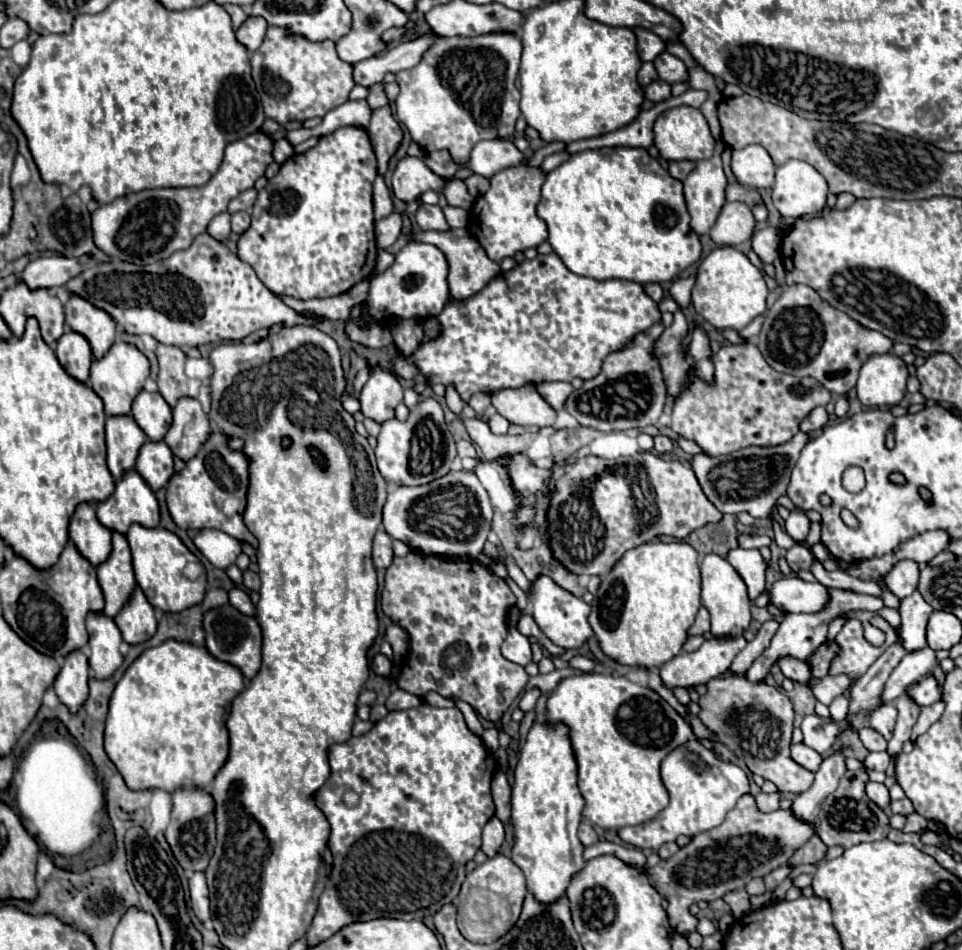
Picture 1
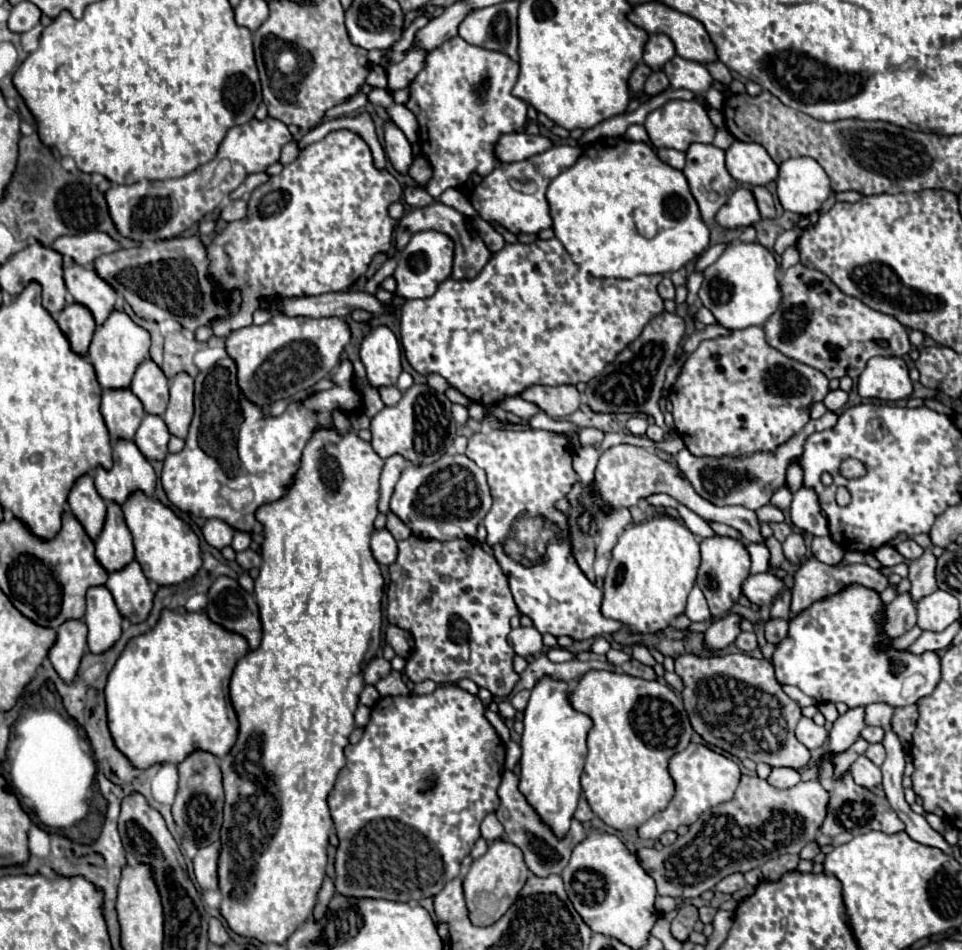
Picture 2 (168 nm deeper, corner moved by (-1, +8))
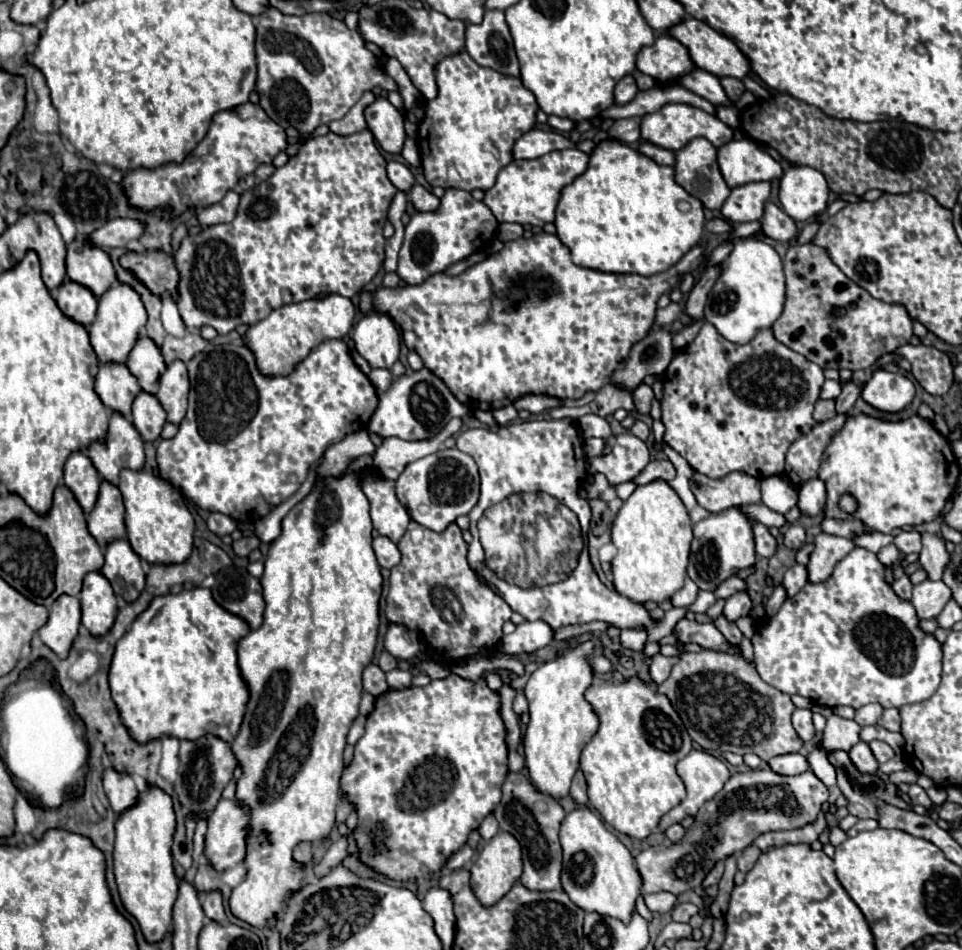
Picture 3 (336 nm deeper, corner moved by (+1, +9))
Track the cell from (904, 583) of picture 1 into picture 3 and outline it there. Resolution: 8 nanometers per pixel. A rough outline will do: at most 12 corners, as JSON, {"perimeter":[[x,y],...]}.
{"perimeter":[[899,532],[895,546],[903,554],[921,550],[919,532]]}

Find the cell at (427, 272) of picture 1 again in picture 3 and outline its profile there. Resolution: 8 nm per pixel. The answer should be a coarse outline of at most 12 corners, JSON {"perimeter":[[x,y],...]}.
{"perimeter":[[447,188],[405,226],[397,276],[421,284],[485,248],[499,222]]}

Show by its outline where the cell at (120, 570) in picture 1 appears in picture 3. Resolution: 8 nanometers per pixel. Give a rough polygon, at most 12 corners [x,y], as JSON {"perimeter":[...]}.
{"perimeter":[[103,480],[87,516],[101,548],[125,538],[125,508],[119,488]]}

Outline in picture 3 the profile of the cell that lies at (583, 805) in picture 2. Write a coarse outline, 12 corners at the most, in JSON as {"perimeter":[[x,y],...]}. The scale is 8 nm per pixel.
{"perimeter":[[581,770],[573,778],[571,798],[587,806],[587,784]]}

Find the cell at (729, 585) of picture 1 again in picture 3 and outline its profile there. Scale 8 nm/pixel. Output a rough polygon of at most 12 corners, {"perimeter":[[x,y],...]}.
{"perimeter":[[737,508],[693,526],[689,578],[715,592],[755,564],[751,520]]}

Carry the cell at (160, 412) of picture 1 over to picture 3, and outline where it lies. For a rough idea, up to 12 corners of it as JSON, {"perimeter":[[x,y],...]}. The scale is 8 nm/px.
{"perimeter":[[141,336],[127,366],[141,390],[157,392],[165,362],[159,348]]}

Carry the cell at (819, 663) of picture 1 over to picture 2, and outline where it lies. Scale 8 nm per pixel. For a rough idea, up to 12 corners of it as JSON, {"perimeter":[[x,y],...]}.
{"perimeter":[[855,583],[789,619],[771,663],[817,703],[903,707],[935,651],[881,651],[885,603]]}

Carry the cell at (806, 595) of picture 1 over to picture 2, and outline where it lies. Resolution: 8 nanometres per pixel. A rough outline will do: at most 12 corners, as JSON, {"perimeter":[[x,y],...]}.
{"perimeter":[[773,573],[749,575],[741,593],[759,607],[783,589]]}

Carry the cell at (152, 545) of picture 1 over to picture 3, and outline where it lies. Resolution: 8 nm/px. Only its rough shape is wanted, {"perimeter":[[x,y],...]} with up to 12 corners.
{"perimeter":[[121,470],[127,540],[149,564],[183,564],[195,522],[179,490]]}

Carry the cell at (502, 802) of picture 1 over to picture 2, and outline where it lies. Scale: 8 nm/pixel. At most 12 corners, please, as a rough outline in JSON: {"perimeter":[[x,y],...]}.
{"perimeter":[[503,773],[495,815],[537,877],[559,875],[585,829],[559,839]]}

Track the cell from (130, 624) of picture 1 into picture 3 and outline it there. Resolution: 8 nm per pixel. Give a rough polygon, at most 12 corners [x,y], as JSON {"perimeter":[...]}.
{"perimeter":[[127,540],[107,546],[101,574],[127,604],[145,590],[141,560]]}

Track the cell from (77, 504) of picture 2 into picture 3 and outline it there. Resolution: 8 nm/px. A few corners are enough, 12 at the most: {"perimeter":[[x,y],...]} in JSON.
{"perimeter":[[85,452],[65,464],[65,486],[83,512],[97,502],[101,478]]}

